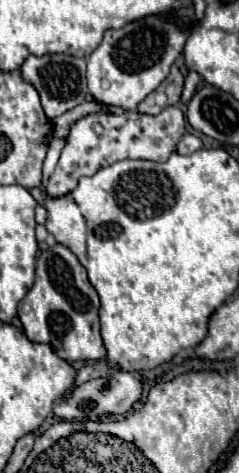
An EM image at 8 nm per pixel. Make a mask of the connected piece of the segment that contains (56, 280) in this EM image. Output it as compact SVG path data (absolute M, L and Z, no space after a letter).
M56 243L54 247L40 253L36 259L36 281L26 293L26 297L18 303L18 317L22 317L22 327L28 339L38 343L48 343L62 359L66 361L98 361L106 357L106 349L100 337L100 321L98 321L98 293L90 285L86 277L86 269L78 261L78 257L64 245Z

